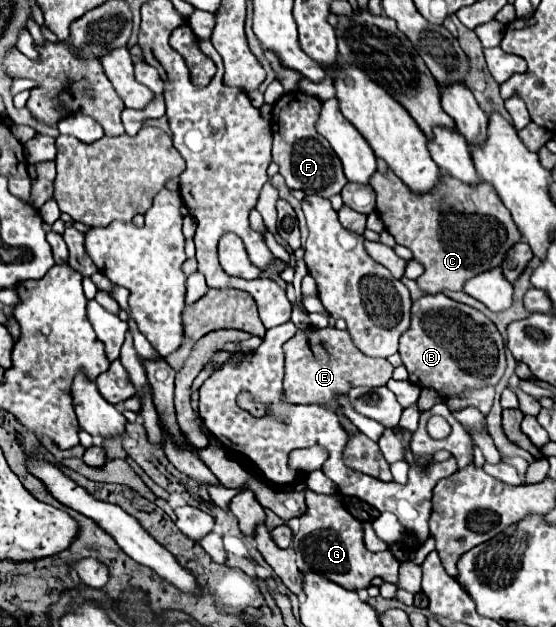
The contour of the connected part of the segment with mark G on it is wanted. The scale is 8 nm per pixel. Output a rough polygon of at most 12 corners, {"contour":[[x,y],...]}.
{"contour":[[305,490],[297,566],[347,588],[397,582],[337,496]]}

